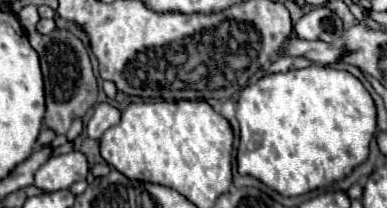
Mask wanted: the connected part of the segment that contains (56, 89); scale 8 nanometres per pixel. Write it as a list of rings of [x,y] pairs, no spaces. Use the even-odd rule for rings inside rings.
[[[58,29],[50,35],[42,35],[36,31],[36,33],[30,33],[28,39],[30,39],[30,45],[36,49],[36,53],[40,55],[40,65],[44,75],[44,93],[46,93],[44,127],[52,129],[56,135],[66,135],[72,121],[78,117],[84,117],[98,97],[98,85],[90,65],[88,49],[68,29]]]

